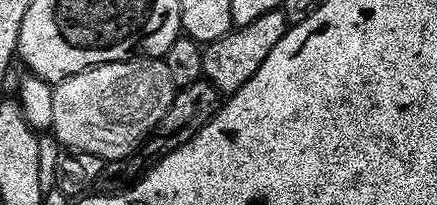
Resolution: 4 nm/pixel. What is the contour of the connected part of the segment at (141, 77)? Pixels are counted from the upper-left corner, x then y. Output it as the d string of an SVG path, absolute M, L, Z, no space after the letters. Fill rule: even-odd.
M131 59L127 63L104 63L102 67L92 67L54 86L55 121L52 134L62 148L86 151L106 161L125 161L121 159L127 158L136 147L138 150L153 134L159 121L167 117L167 109L171 109L178 90L164 59Z

